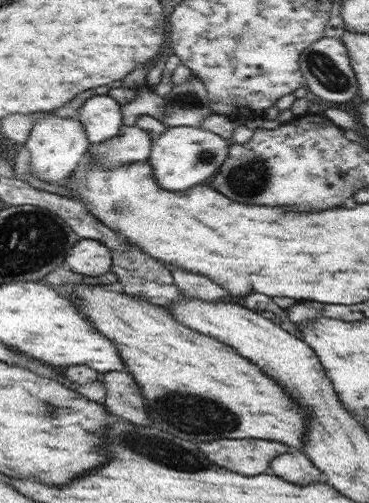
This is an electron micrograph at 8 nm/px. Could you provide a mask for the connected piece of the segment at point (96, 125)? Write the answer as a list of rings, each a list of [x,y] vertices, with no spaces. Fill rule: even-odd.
[[[95,95],[87,99],[79,110],[79,121],[83,123],[91,145],[113,138],[123,126],[121,105],[108,95]]]

